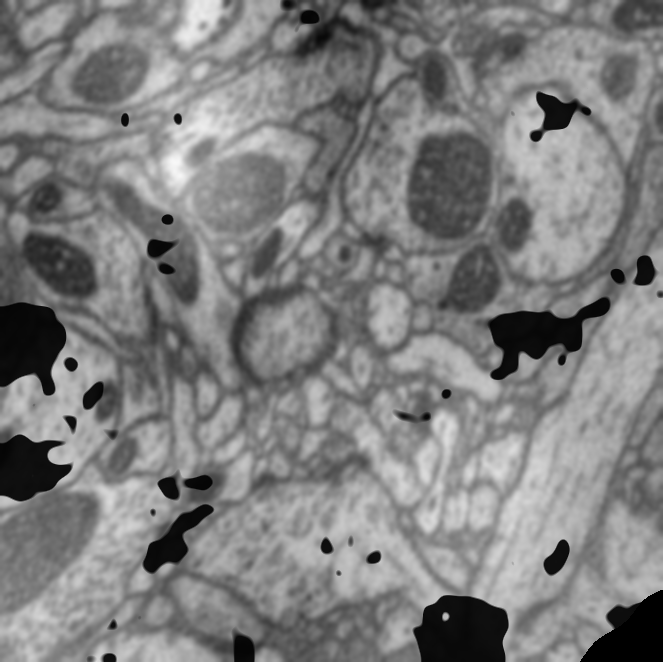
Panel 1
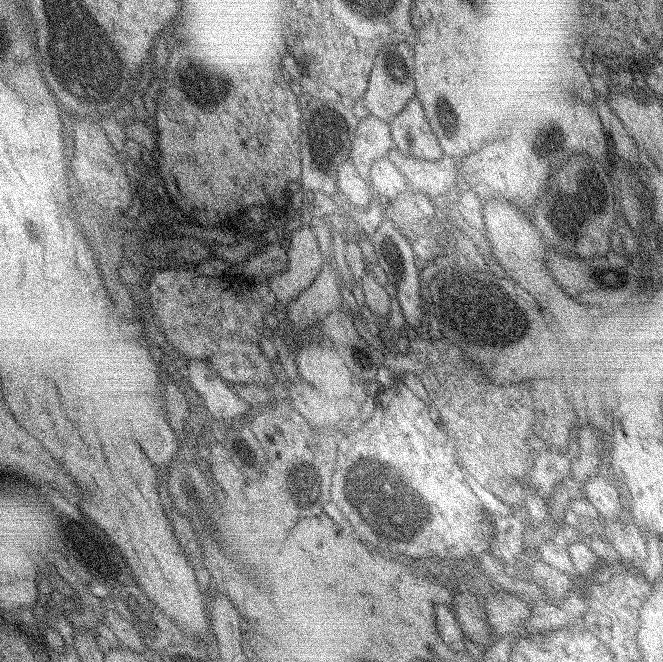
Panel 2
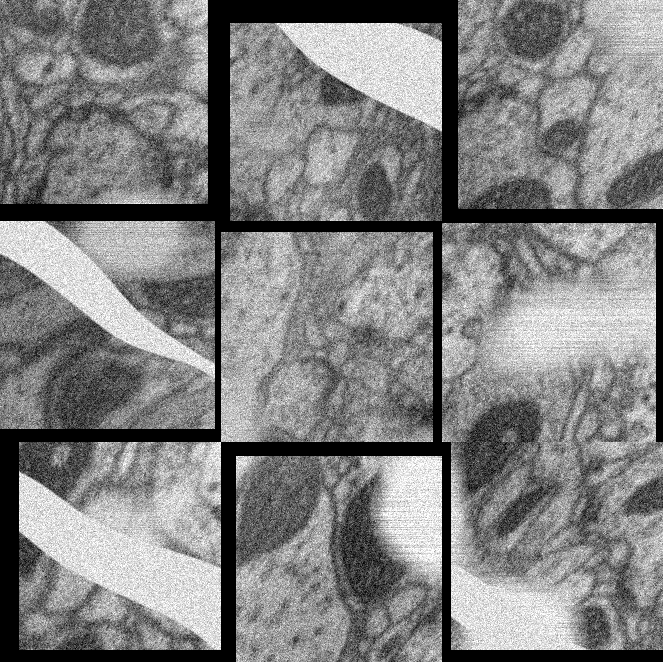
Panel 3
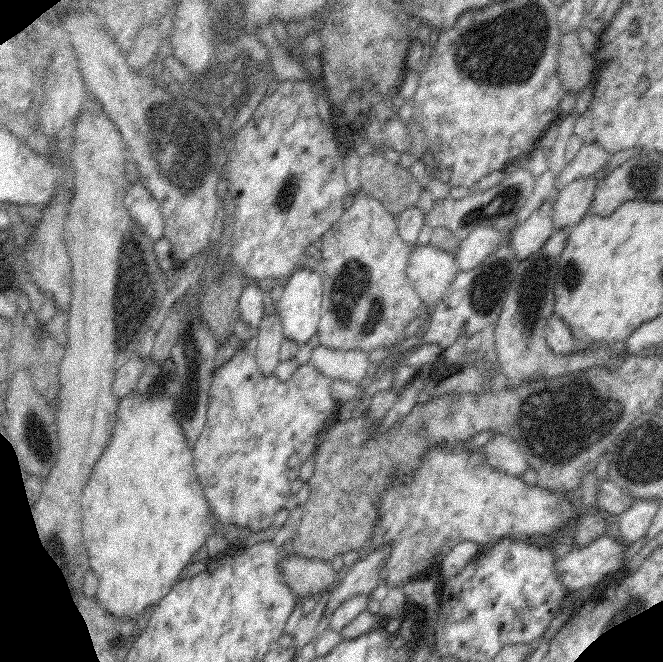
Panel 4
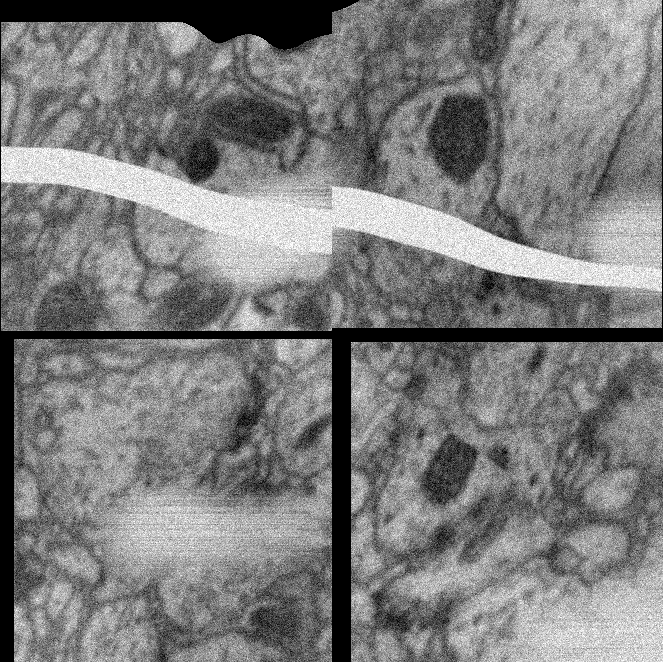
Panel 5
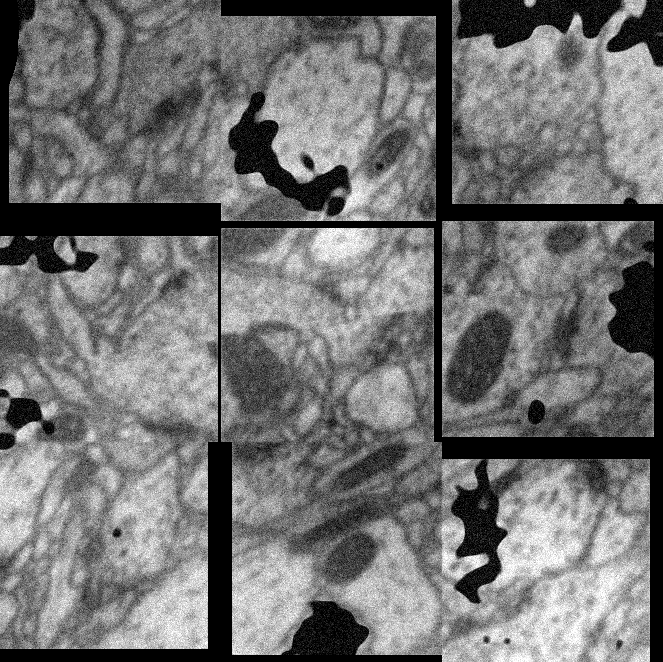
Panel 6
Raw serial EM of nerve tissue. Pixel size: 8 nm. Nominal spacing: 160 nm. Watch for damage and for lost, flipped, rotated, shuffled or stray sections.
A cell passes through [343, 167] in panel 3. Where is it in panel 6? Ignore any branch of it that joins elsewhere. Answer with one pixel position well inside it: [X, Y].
[344, 240]

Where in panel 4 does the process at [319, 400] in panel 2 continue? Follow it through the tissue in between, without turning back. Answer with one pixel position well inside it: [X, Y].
[269, 334]

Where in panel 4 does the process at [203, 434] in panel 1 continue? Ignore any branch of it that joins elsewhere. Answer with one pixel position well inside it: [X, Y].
[573, 205]

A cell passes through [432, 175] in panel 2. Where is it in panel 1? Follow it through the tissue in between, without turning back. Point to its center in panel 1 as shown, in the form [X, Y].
[185, 452]

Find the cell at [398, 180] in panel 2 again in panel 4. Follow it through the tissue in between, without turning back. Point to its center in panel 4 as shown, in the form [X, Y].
[533, 234]

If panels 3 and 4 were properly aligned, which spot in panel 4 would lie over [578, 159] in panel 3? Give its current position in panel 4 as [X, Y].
[656, 195]

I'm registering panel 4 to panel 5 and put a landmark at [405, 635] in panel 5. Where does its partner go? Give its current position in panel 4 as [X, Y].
[159, 284]

